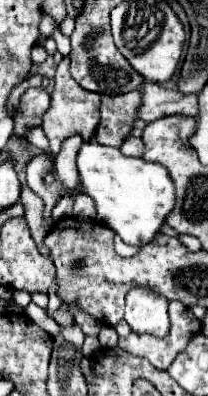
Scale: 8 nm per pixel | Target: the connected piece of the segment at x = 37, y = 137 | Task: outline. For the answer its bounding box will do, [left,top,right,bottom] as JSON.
[27,128,49,150]

